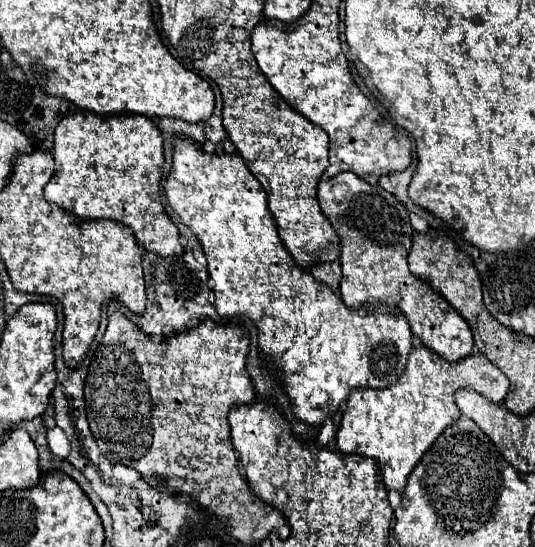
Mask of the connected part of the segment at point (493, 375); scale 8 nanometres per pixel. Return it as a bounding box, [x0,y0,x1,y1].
[336,346,508,492]

